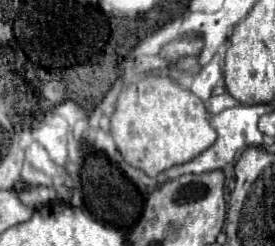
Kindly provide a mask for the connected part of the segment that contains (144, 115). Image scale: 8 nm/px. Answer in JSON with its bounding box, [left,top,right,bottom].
[110,76,214,176]

